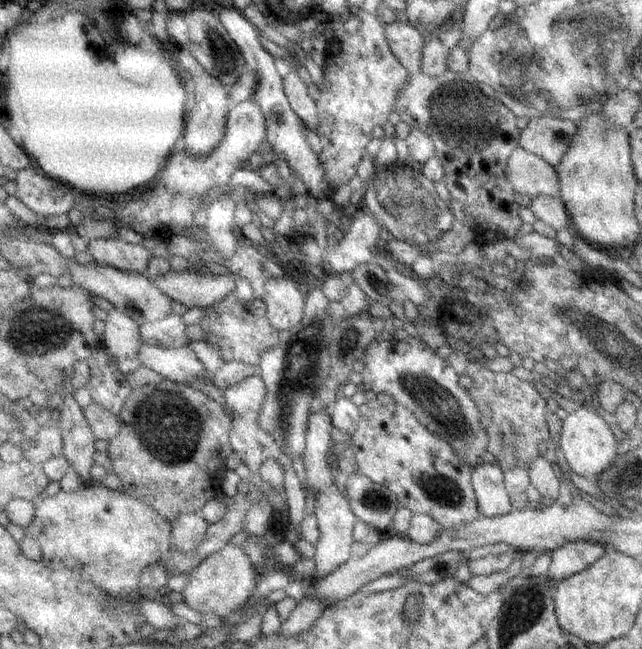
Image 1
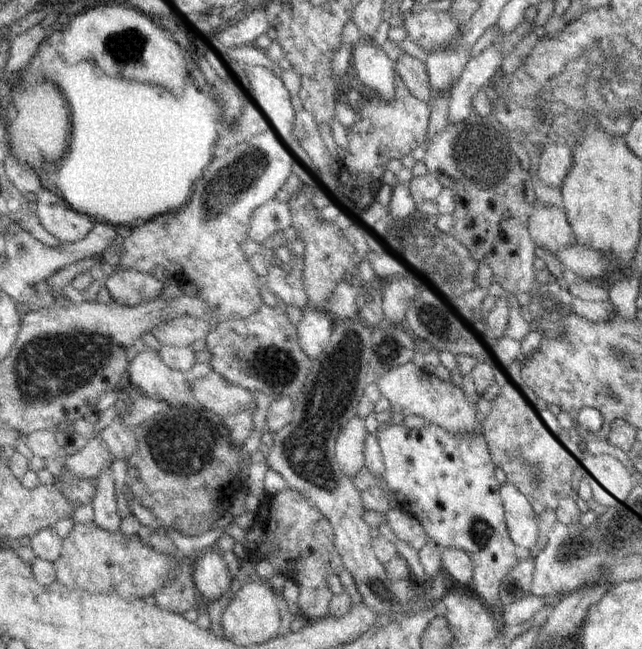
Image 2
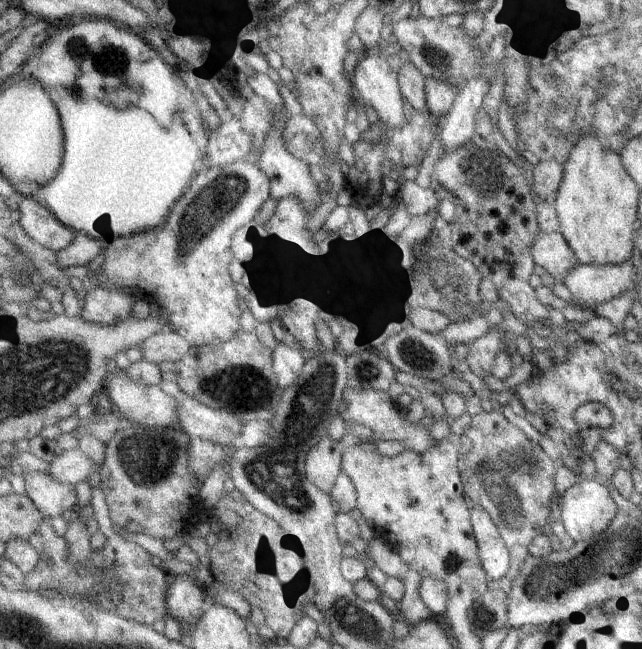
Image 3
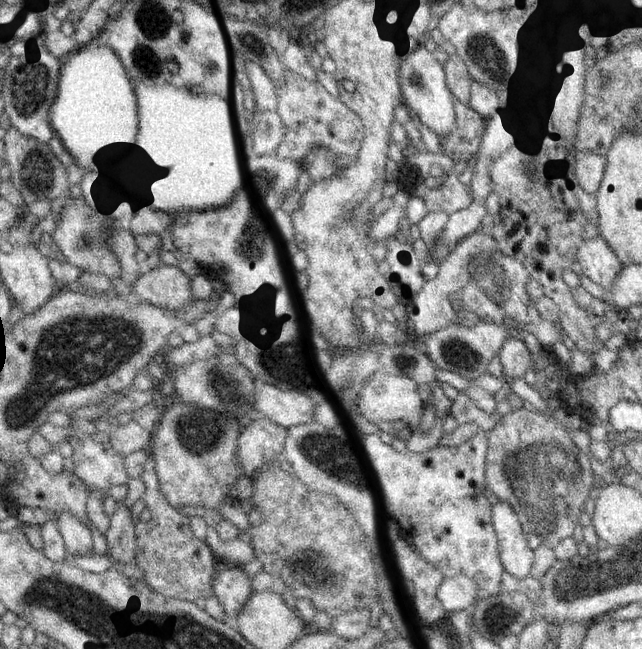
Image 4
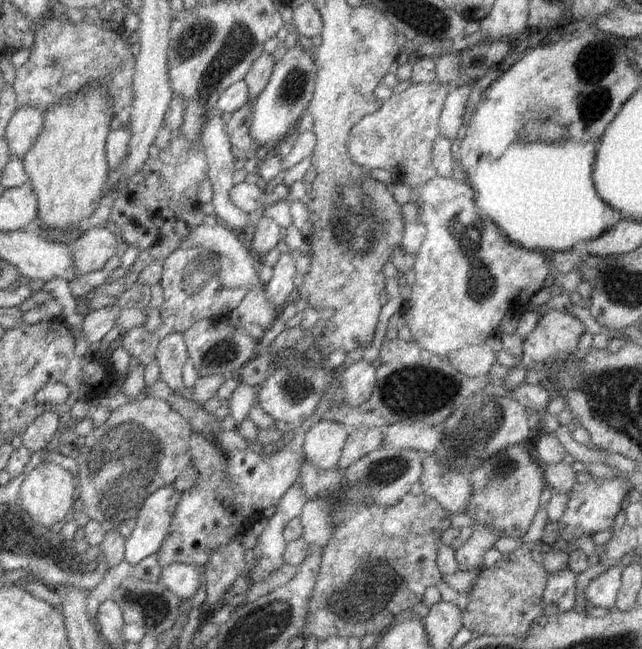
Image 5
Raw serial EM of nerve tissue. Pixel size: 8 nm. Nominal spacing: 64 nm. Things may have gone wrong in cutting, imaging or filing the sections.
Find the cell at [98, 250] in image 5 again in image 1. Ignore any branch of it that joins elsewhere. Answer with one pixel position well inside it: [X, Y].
[530, 176]

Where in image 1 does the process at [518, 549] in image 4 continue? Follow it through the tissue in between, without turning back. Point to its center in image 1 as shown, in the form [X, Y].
[488, 485]

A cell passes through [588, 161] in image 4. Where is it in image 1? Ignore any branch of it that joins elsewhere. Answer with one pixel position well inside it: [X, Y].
[549, 138]

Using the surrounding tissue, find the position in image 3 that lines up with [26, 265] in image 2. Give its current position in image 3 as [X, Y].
[7, 272]

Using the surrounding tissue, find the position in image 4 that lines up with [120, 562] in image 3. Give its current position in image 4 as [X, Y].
[165, 538]

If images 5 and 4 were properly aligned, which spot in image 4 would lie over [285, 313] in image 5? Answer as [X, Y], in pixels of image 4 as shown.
[406, 311]

